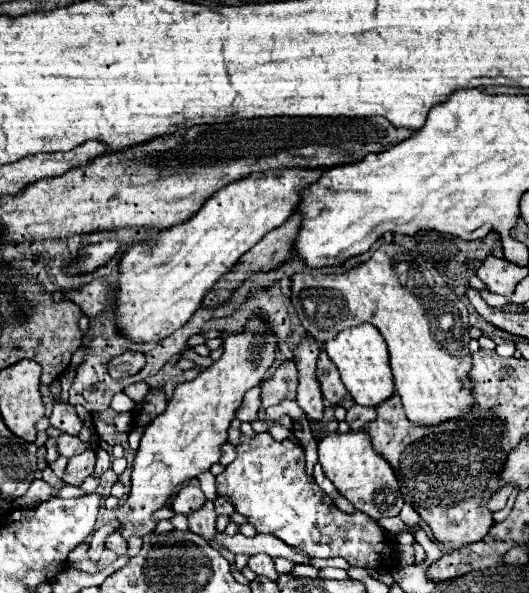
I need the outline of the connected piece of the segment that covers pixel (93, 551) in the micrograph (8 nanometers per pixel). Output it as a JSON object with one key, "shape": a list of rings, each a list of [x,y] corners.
{"shape":[[[103,524],[101,528],[97,528],[97,530],[91,534],[91,538],[89,538],[89,558],[91,558],[91,560],[95,560],[95,562],[99,560],[103,548],[105,548],[107,536],[111,536],[113,532],[117,532],[117,526],[113,526],[113,524]]]}

